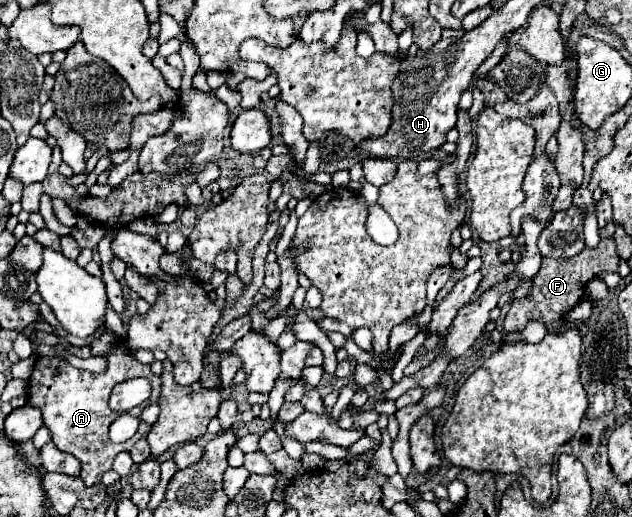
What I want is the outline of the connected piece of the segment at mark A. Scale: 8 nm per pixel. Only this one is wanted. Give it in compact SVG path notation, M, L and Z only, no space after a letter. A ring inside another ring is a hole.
M114 346L106 358L108 358L108 370L106 370L102 376L98 376L98 374L86 372L86 370L76 370L74 366L70 366L70 364L68 364L66 360L62 360L62 358L42 356L42 358L36 360L36 366L34 366L34 370L32 370L32 376L30 376L30 380L28 380L28 404L42 410L44 426L50 430L52 442L54 442L62 452L70 452L72 456L76 456L76 458L80 460L80 464L82 464L80 478L82 478L82 482L84 482L86 486L98 484L100 478L102 478L102 474L108 472L108 470L112 470L112 462L114 462L114 458L116 458L118 452L130 452L132 446L136 444L136 440L148 436L150 424L142 422L142 420L140 420L140 414L142 414L142 410L144 410L148 404L158 402L158 398L160 398L160 388L162 388L160 376L154 376L154 374L150 372L150 366L138 362L128 350L122 350L120 346ZM138 376L144 376L144 378L148 378L148 380L152 382L152 396L150 396L142 406L128 410L130 416L134 416L134 418L140 420L136 434L134 434L130 440L122 442L122 444L114 444L114 442L108 438L108 428L110 428L110 424L112 424L120 414L114 412L114 410L110 410L110 406L108 406L110 392L112 392L112 388L114 388L116 384L120 384L120 382L124 382L124 380L130 380L130 378L138 378Z

